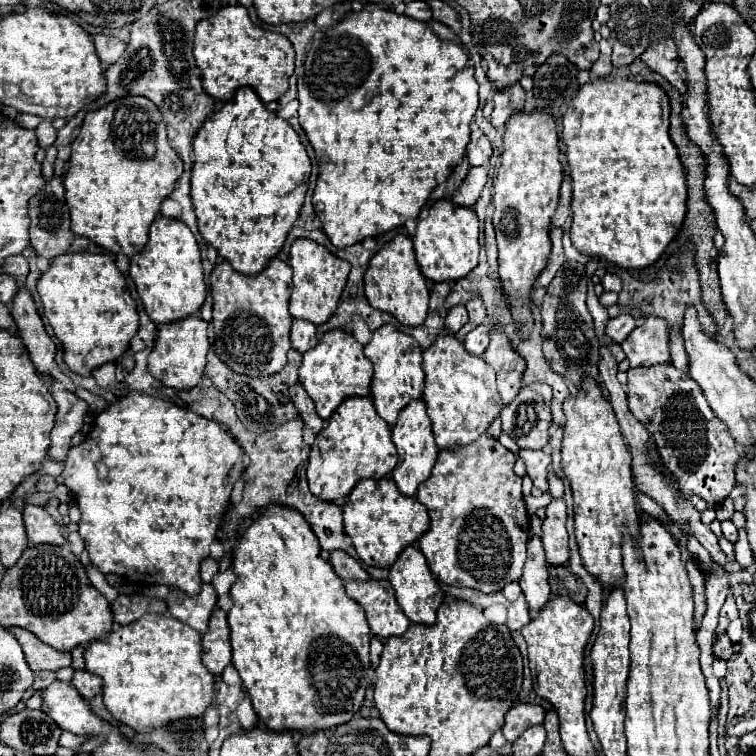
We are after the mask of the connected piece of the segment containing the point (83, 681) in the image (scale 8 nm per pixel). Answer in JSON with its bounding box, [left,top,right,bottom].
[72,669,102,701]

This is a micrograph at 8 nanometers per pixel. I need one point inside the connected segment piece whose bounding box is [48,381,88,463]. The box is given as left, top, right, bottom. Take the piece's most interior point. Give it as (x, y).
(71, 410)

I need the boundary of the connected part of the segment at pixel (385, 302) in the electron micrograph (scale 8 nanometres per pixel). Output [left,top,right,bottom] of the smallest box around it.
[364,233,430,325]

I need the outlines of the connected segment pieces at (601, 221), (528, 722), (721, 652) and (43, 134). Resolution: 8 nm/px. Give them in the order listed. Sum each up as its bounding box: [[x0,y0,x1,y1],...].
[[562,79,688,269],[502,703,544,741],[714,635,734,661],[36,121,56,147]]

